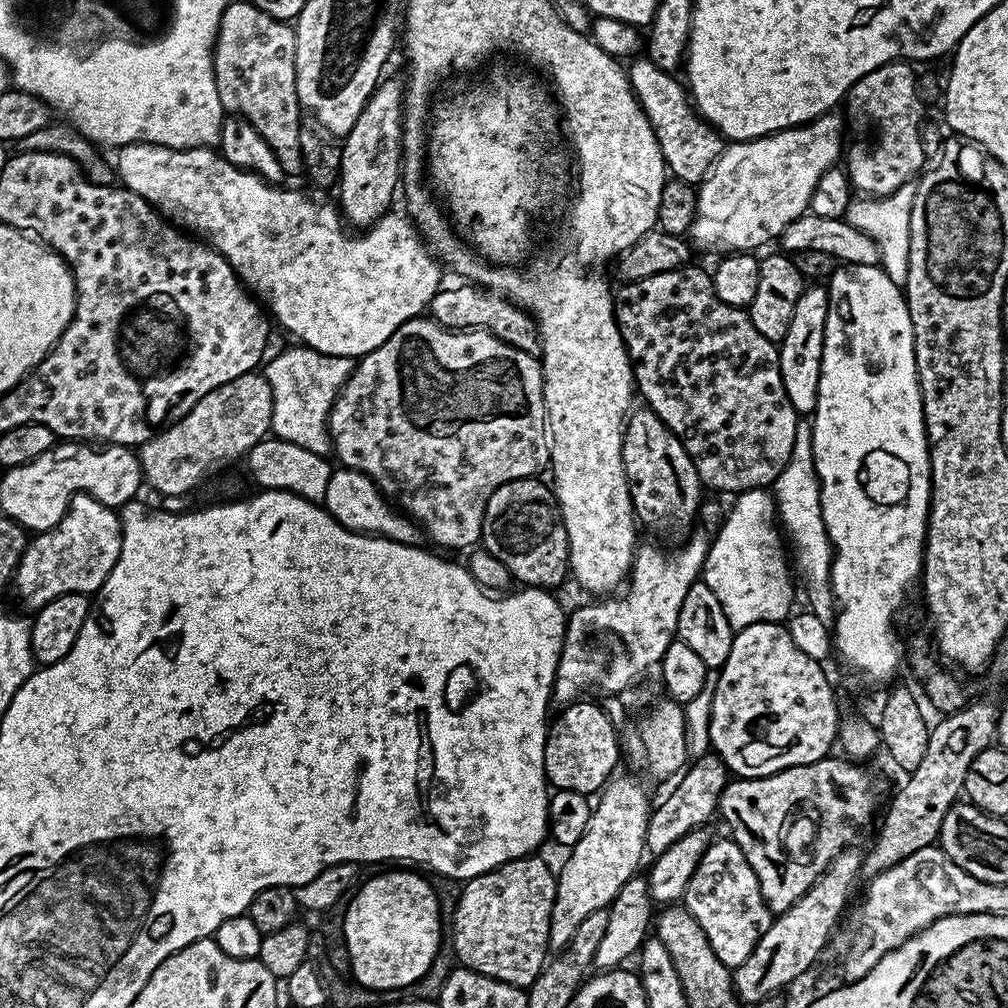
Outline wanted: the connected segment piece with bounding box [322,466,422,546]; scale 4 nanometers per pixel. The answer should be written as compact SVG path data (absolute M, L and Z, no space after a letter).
M340 466L333 471L322 504L338 523L352 532L385 536L388 540L413 546L421 543L422 533L416 521L393 507L388 497L380 491L379 486L371 478L353 468Z

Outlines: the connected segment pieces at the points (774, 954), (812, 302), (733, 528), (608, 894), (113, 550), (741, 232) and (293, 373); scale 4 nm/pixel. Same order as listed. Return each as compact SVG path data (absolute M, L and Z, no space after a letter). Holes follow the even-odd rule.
M849 846L838 854L826 866L826 870L790 906L790 910L779 913L773 919L770 930L762 934L762 942L754 946L754 954L742 962L732 974L732 981L736 987L736 994L745 1005L755 1006L758 1002L768 1000L770 997L781 993L787 988L788 984L802 974L804 970L810 970L817 963L816 959L824 952L824 947L829 947L834 934L832 931L841 923L845 915L848 902L848 895L852 892L852 887L858 883L860 875L861 853L855 852L855 847ZM841 915L841 916L840 916Z
M805 287L804 293L798 298L798 303L794 305L794 318L790 318L790 330L786 330L786 338L779 341L778 344L784 399L790 402L790 406L794 406L798 414L811 414L816 410L818 382L822 370L822 350L826 338L827 313L827 287Z
M763 488L739 493L735 497L736 505L728 512L724 525L711 537L702 573L702 582L714 590L726 618L733 630L754 626L758 622L778 624L787 621L792 608L792 576L788 573L788 564L784 561L784 548L780 545L782 532L778 527L776 502L773 493Z
M617 775L608 781L591 809L586 834L571 845L568 861L558 868L554 910L550 914L549 949L564 948L574 938L574 930L594 910L608 908L622 886L637 875L640 859L646 856L644 843L650 803L644 788L631 775Z
M77 494L66 514L49 532L35 533L24 548L16 567L14 592L31 610L45 608L54 598L71 592L95 594L114 570L120 553L120 518L92 496Z
M835 111L826 112L823 116L819 116L817 120L811 124L799 124L796 128L787 128L781 132L775 132L769 136L760 136L756 140L737 140L729 143L724 149L724 153L714 162L714 166L708 171L707 176L700 181L698 191L696 193L696 216L693 219L690 231L690 240L693 245L696 244L704 252L716 252L715 254L731 254L734 252L752 252L756 250L759 244L768 244L775 241L786 230L786 226L790 226L790 222L794 222L794 218L805 215L809 211L812 195L818 186L818 182L822 178L822 174L826 174L826 170L837 167L839 158L846 148L846 120L843 115L837 114Z
M301 344L293 345L274 358L269 357L262 368L271 390L271 433L277 439L304 446L314 454L328 456L332 450L329 411L356 364L348 356L324 355Z

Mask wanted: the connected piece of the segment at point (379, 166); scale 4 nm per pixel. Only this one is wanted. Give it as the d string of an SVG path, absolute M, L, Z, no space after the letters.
M381 79L377 84L372 96L366 102L362 114L358 114L358 122L354 122L354 130L343 137L340 149L340 200L338 208L343 219L349 225L357 229L364 230L380 220L393 207L392 199L397 199L398 185L400 184L400 139L402 138L402 113L404 110L404 90L405 85L396 80Z

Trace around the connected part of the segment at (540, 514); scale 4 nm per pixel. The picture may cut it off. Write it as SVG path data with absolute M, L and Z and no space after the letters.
M540 478L506 482L490 494L482 526L482 544L524 586L556 590L569 575L568 535L553 489Z

